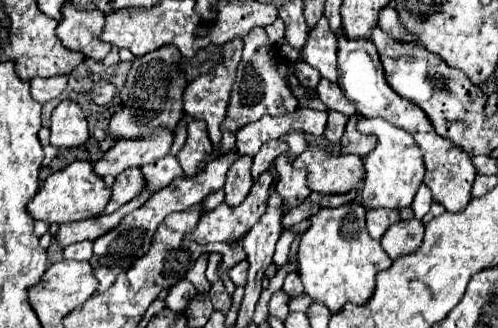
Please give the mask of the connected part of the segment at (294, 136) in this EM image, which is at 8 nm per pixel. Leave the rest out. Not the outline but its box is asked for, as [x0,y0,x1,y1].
[283,133,307,155]

